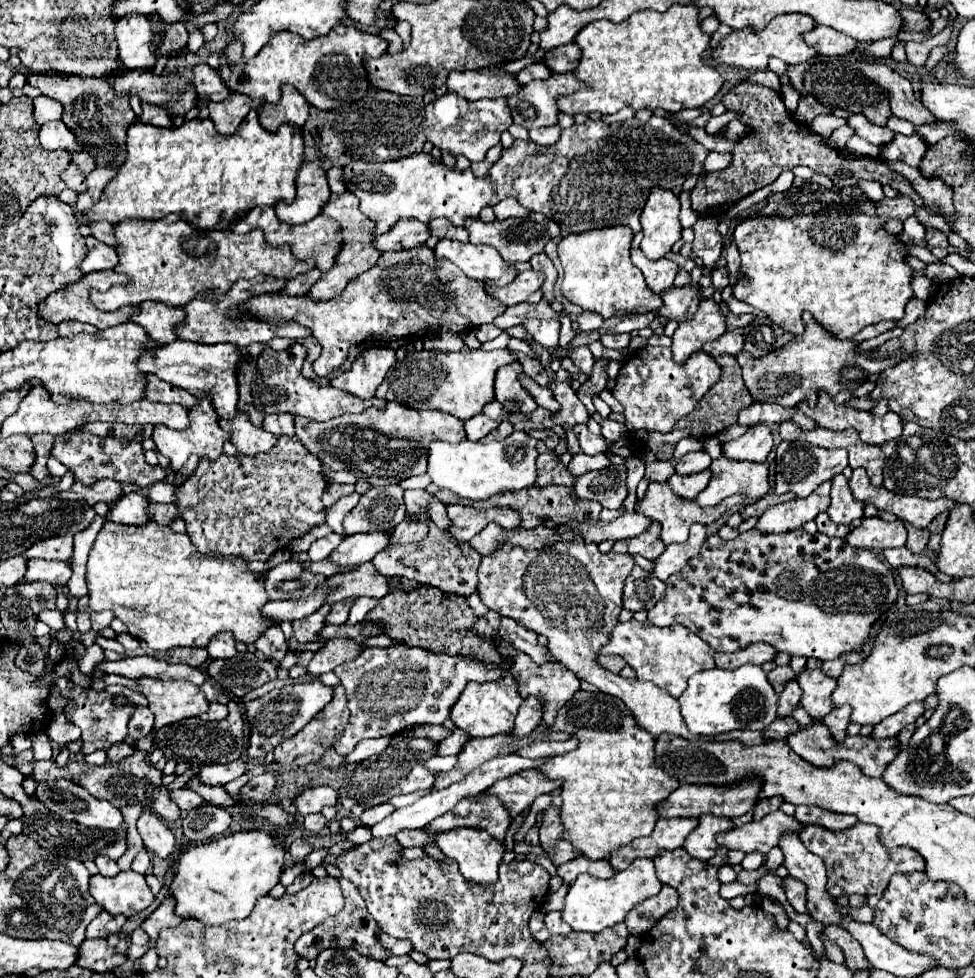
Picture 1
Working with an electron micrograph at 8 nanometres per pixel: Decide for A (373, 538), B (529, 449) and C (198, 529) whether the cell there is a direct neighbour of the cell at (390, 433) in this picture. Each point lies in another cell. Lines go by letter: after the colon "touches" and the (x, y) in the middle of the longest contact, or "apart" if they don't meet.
A: apart
B: touches (442, 440)
C: touches (307, 450)

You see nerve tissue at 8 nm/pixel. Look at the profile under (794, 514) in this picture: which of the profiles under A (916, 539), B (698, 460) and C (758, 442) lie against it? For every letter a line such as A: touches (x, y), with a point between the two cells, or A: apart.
A: apart
B: apart
C: apart

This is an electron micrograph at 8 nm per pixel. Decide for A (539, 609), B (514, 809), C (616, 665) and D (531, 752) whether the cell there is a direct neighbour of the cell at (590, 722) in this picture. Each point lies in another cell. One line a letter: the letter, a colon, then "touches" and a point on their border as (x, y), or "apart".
A: touches (628, 710)
B: touches (549, 779)
C: apart
D: touches (568, 751)

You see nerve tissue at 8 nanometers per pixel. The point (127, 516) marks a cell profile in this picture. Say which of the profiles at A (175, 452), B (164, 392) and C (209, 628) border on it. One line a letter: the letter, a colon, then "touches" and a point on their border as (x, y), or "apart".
A: apart
B: apart
C: touches (128, 524)

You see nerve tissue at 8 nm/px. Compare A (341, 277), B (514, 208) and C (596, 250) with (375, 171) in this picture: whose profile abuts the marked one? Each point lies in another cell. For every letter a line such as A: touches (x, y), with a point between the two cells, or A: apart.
A: touches (361, 211)
B: touches (515, 199)
C: touches (602, 227)

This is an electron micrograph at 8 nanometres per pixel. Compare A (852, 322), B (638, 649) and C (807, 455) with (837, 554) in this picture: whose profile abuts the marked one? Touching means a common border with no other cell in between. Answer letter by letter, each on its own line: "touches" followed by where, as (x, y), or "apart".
A: apart
B: touches (689, 629)
C: apart

